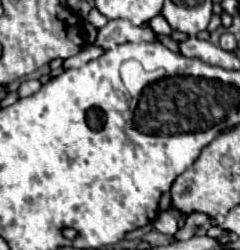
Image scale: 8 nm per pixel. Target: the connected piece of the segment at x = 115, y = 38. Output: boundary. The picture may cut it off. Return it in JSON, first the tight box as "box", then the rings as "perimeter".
{"box":[94,19,156,50],"perimeter":[[[116,19],[108,21],[104,28],[100,28],[98,38],[96,38],[94,44],[98,44],[98,46],[108,50],[108,48],[113,48],[127,42],[152,42],[154,36],[156,34],[150,28],[142,30],[142,28],[138,28],[138,26],[135,26],[130,21]]]}

